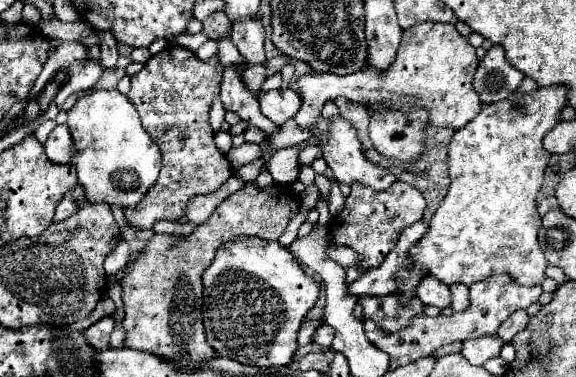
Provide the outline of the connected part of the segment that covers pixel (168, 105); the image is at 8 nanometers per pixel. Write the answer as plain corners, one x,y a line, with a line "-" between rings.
169,45
159,55
153,55
145,67
131,77
131,91
127,97
141,115
143,129
159,145
163,157
155,187
149,189
137,207
125,209
131,227
153,229
161,219
179,221
191,197
215,193
231,177
231,163
217,151
209,125
209,109
219,95
221,79
223,69
219,67
219,57
201,61
193,51
177,45

